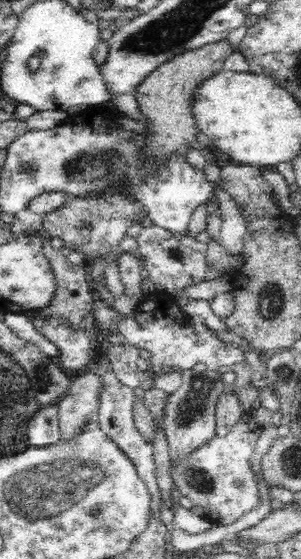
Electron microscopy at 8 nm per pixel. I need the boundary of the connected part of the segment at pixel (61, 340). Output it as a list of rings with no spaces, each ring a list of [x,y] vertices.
[[[63,319],[33,320],[34,327],[61,350],[57,360],[59,366],[69,374],[74,372],[88,372],[90,362],[88,351],[91,350],[89,333],[79,333],[71,330]]]

